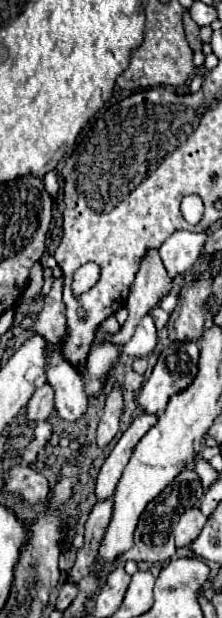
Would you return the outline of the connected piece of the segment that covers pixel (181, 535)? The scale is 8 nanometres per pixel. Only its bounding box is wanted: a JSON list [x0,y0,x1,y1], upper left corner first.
[174,508,206,548]

